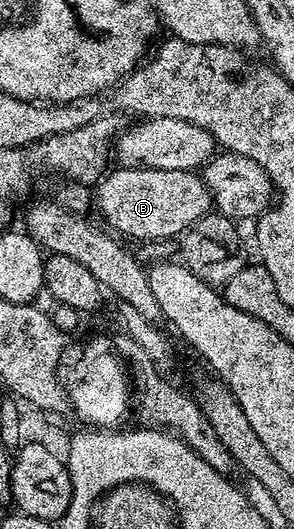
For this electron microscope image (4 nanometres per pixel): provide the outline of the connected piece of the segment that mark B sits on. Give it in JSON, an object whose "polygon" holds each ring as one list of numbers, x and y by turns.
{"polygon":[[146,168,114,170,98,183,97,196,99,208,110,224,108,227,115,228,113,230,122,237,142,242,165,242,173,236,180,237,191,225,212,211,209,188,197,172]]}

